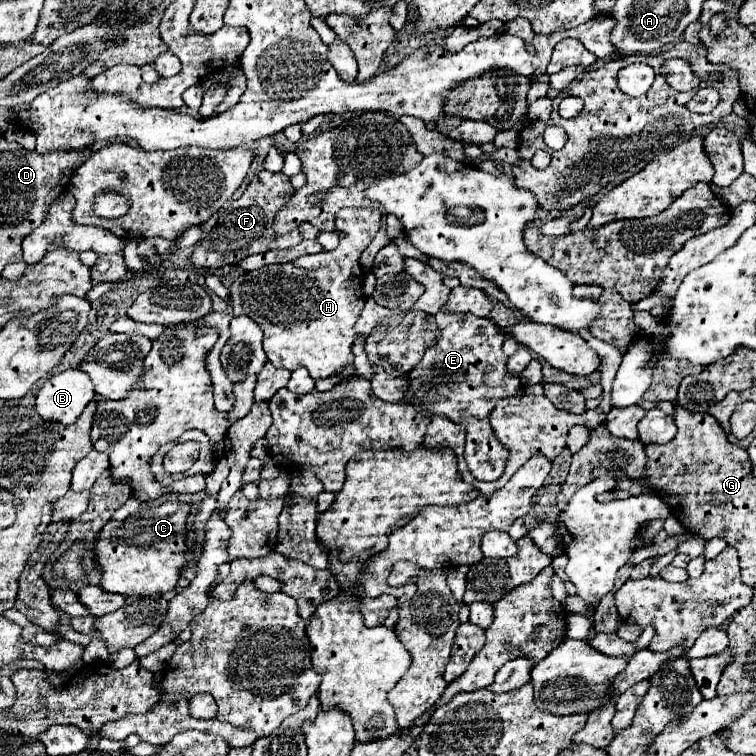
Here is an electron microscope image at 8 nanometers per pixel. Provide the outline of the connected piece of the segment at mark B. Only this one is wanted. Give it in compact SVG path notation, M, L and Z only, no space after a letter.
M73 368L45 380L37 394L35 410L45 422L59 422L69 426L81 416L93 396L95 392L91 378L87 378L87 374L79 368Z

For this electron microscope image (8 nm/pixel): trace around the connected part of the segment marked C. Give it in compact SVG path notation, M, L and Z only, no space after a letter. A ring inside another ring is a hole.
M163 502L157 508L155 506L143 506L139 514L133 514L125 518L123 522L109 520L107 526L99 532L99 538L95 542L95 560L97 568L101 570L99 588L123 596L161 596L175 588L177 578L181 574L181 568L187 564L185 560L185 520L191 512L189 504L179 502Z

